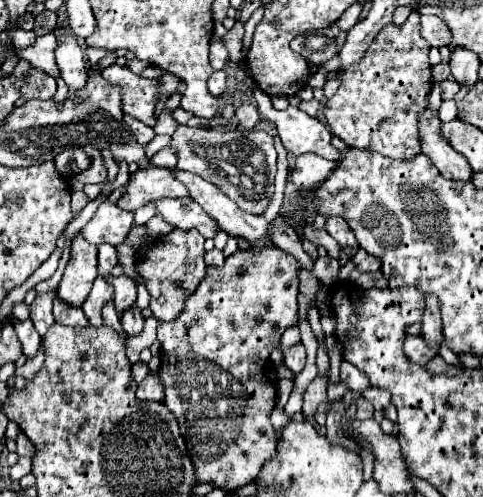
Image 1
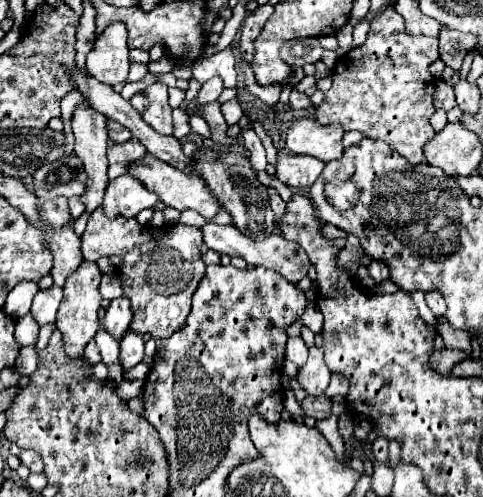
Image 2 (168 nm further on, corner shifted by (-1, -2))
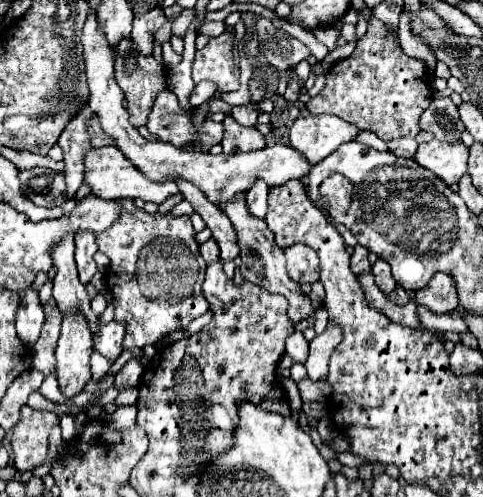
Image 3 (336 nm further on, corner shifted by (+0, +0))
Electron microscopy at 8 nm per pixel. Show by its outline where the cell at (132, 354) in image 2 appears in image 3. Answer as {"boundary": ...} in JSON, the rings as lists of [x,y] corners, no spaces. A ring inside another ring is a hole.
{"boundary":[[[131,357],[123,367],[121,371],[115,375],[115,387],[119,389],[125,389],[125,387],[131,387],[131,385],[139,385],[141,381],[141,375],[143,375],[143,365],[141,365],[141,359],[139,357]]]}

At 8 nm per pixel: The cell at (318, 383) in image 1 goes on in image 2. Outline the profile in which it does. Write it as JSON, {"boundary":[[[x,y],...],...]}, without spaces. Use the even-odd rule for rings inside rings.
{"boundary":[[[318,347],[310,349],[310,359],[300,369],[298,383],[302,385],[302,389],[306,389],[314,397],[320,397],[324,393],[324,389],[330,383],[330,369],[324,363],[324,351],[322,349],[318,349]]]}

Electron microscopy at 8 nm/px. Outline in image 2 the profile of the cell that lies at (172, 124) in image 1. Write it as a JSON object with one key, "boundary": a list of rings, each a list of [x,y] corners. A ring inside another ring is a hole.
{"boundary":[[[174,109],[174,137],[182,139],[190,133],[190,117],[184,109]]]}

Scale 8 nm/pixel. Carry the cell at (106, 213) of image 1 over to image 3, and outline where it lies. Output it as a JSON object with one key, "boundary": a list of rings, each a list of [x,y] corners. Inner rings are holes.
{"boundary":[[[127,199],[119,221],[115,221],[103,233],[97,233],[97,245],[99,251],[111,259],[109,269],[105,273],[105,281],[115,301],[115,319],[127,321],[123,349],[153,345],[167,333],[185,329],[193,319],[201,317],[209,309],[201,291],[207,265],[199,253],[199,245],[195,241],[195,229],[187,215],[183,217],[171,217],[159,213],[151,215],[139,209],[131,199]]]}

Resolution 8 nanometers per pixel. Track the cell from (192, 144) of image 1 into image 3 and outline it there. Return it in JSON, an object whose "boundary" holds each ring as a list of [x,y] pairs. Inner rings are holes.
{"boundary":[[[243,191],[237,193],[231,201],[225,201],[221,207],[223,207],[223,213],[231,219],[233,227],[235,227],[235,233],[237,233],[237,243],[239,243],[239,249],[241,249],[239,255],[241,255],[241,273],[243,273],[243,277],[249,279],[249,281],[255,281],[263,289],[269,289],[271,293],[285,295],[289,299],[289,317],[291,317],[293,323],[299,323],[301,319],[309,317],[313,313],[309,297],[305,293],[301,293],[299,283],[295,283],[287,277],[287,271],[283,269],[283,253],[275,245],[273,233],[267,227],[265,219],[255,217],[255,215],[249,213],[245,193]]]}

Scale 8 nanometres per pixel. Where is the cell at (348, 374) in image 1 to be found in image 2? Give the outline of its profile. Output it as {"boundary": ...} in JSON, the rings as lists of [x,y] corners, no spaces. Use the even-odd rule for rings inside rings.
{"boundary":[[[334,373],[328,389],[324,391],[324,395],[326,395],[328,399],[332,399],[332,397],[336,397],[336,395],[346,397],[346,393],[348,393],[348,381],[346,381],[342,375],[336,375],[336,373]]]}

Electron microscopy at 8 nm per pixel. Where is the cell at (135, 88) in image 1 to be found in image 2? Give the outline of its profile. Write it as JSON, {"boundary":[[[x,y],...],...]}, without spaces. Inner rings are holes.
{"boundary":[[[154,83],[144,91],[150,99],[150,109],[142,115],[142,119],[154,127],[154,131],[162,135],[172,135],[172,107],[168,103],[168,87],[164,83]]]}

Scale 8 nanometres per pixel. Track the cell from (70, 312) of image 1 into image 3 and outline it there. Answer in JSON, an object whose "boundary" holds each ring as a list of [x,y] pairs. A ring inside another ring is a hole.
{"boundary":[[[93,351],[91,353],[91,373],[93,373],[93,381],[97,381],[99,377],[103,377],[111,367],[111,361],[107,357],[103,357],[101,353]]]}

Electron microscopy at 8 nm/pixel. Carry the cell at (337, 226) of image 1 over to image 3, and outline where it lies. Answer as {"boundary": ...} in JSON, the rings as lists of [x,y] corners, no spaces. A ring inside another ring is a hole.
{"boundary":[[[361,245],[355,247],[355,251],[353,251],[353,255],[351,255],[351,269],[353,269],[357,275],[363,273],[363,271],[367,271],[367,269],[371,267],[367,255],[369,255],[369,251],[367,251],[365,247],[361,247]]]}

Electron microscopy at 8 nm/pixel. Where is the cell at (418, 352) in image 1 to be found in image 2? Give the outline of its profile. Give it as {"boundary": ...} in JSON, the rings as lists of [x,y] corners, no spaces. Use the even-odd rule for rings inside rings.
{"boundary":[[[450,349],[434,351],[430,357],[430,367],[440,375],[448,375],[448,371],[464,359],[466,359],[466,353],[462,353],[462,351],[450,351]]]}

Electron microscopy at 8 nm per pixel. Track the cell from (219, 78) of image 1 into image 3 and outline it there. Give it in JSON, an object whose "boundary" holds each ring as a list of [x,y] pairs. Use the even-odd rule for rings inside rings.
{"boundary":[[[211,81],[197,83],[197,85],[195,85],[195,89],[193,89],[193,93],[191,93],[191,97],[189,97],[189,101],[191,101],[191,105],[193,105],[193,107],[197,107],[197,105],[201,105],[201,103],[209,101],[209,99],[213,97],[213,93],[215,93],[215,91],[217,91],[217,87],[215,87]]]}

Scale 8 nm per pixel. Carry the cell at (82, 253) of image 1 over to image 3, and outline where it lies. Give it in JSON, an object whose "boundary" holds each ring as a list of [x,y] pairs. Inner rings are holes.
{"boundary":[[[67,311],[63,315],[63,323],[61,323],[61,337],[57,343],[57,381],[61,387],[61,393],[65,397],[75,397],[85,383],[91,379],[91,371],[89,371],[89,355],[93,351],[93,335],[87,323],[87,317],[81,311]]]}

